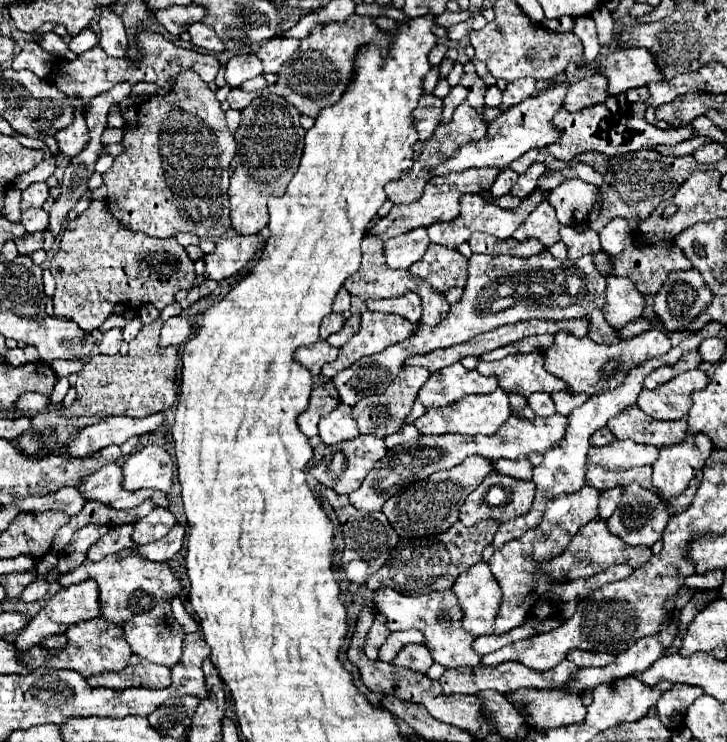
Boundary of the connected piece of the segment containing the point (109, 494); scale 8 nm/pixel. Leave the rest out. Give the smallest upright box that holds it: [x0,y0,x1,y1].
[76,464,170,510]

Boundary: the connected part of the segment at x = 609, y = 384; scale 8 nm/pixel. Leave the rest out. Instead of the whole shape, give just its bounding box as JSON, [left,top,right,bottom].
[544,330,672,394]

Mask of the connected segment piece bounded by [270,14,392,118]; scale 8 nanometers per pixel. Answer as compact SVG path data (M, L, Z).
M352 14L346 20L316 24L308 38L300 40L296 54L284 64L284 70L278 74L278 84L270 86L270 92L282 96L300 114L316 118L322 108L336 104L348 90L354 76L354 58L366 44L376 44L382 54L388 54L388 46L392 44L388 34L384 34L370 16Z

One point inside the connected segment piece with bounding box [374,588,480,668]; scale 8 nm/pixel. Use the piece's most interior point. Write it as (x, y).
(438, 616)

